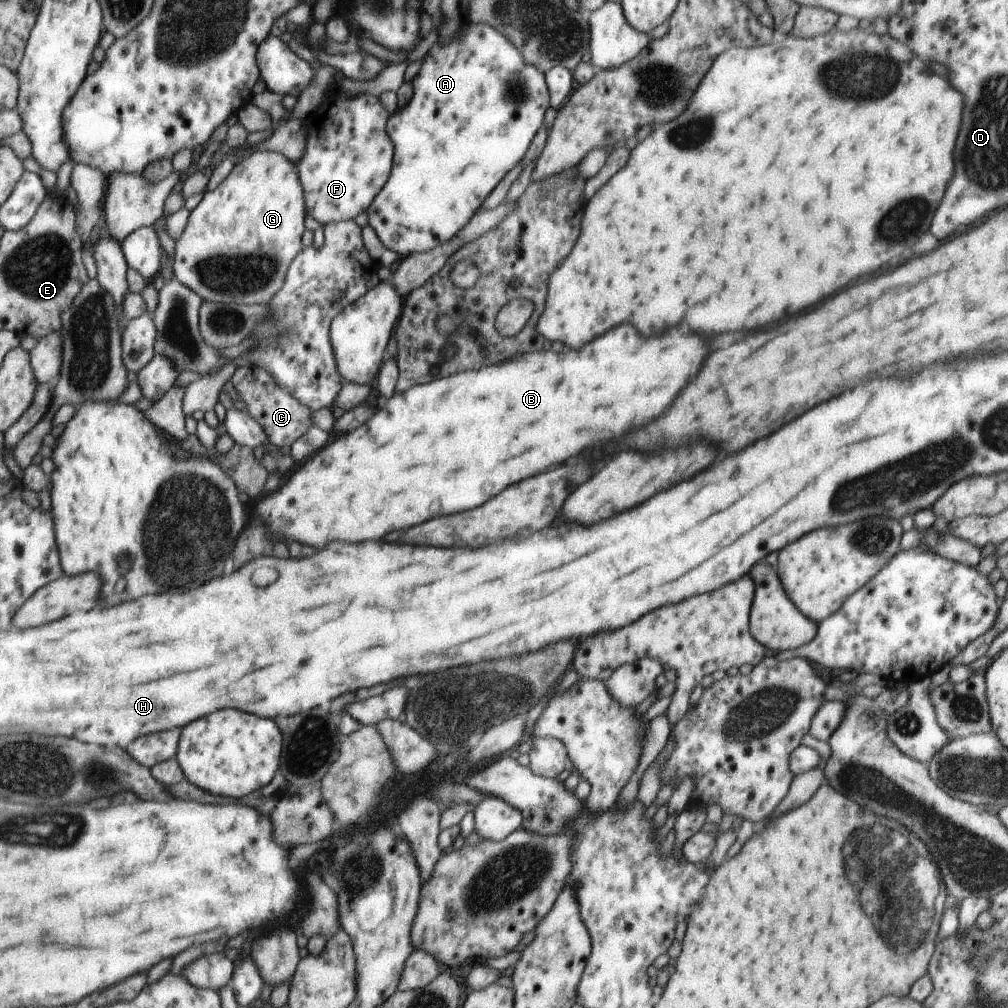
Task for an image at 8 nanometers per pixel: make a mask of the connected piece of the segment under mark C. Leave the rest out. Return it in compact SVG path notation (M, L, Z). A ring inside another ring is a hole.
M260 366L236 367L231 382L237 394L246 402L246 410L254 418L257 427L263 429L270 443L277 448L291 446L315 425L311 418L313 411L280 388L272 375L264 368Z

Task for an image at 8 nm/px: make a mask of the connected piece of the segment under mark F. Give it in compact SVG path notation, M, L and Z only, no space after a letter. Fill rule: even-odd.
M339 89L337 91L336 96L326 98L318 106L320 116L324 116L326 120L316 121L316 126L320 124L320 134L328 132L332 136L310 136L306 142L304 156L296 164L298 178L304 190L306 214L310 214L323 227L338 221L354 221L358 214L366 212L386 184L394 164L394 144L386 132L389 114L382 106L380 97L360 93L356 98L344 98L339 94Z

